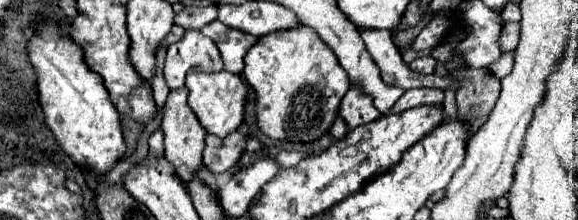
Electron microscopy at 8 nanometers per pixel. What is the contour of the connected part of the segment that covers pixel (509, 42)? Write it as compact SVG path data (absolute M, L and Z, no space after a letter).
M506 23L504 31L502 31L502 37L500 37L500 43L502 43L504 51L514 49L518 45L518 39L520 39L520 23Z

